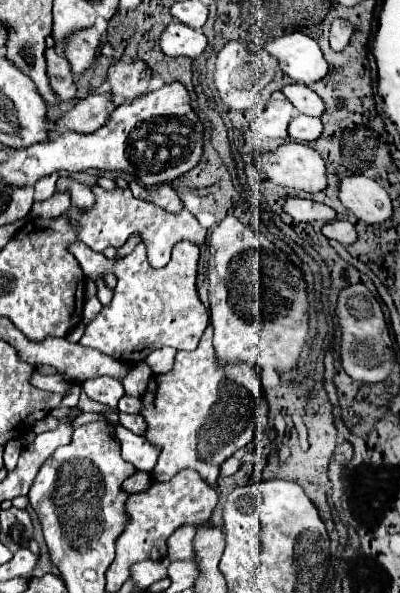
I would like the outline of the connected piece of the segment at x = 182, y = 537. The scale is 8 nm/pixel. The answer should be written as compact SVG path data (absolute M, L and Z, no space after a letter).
M196 524L196 526L182 526L168 538L168 558L170 560L190 560L194 558L194 534L200 526L206 524Z

